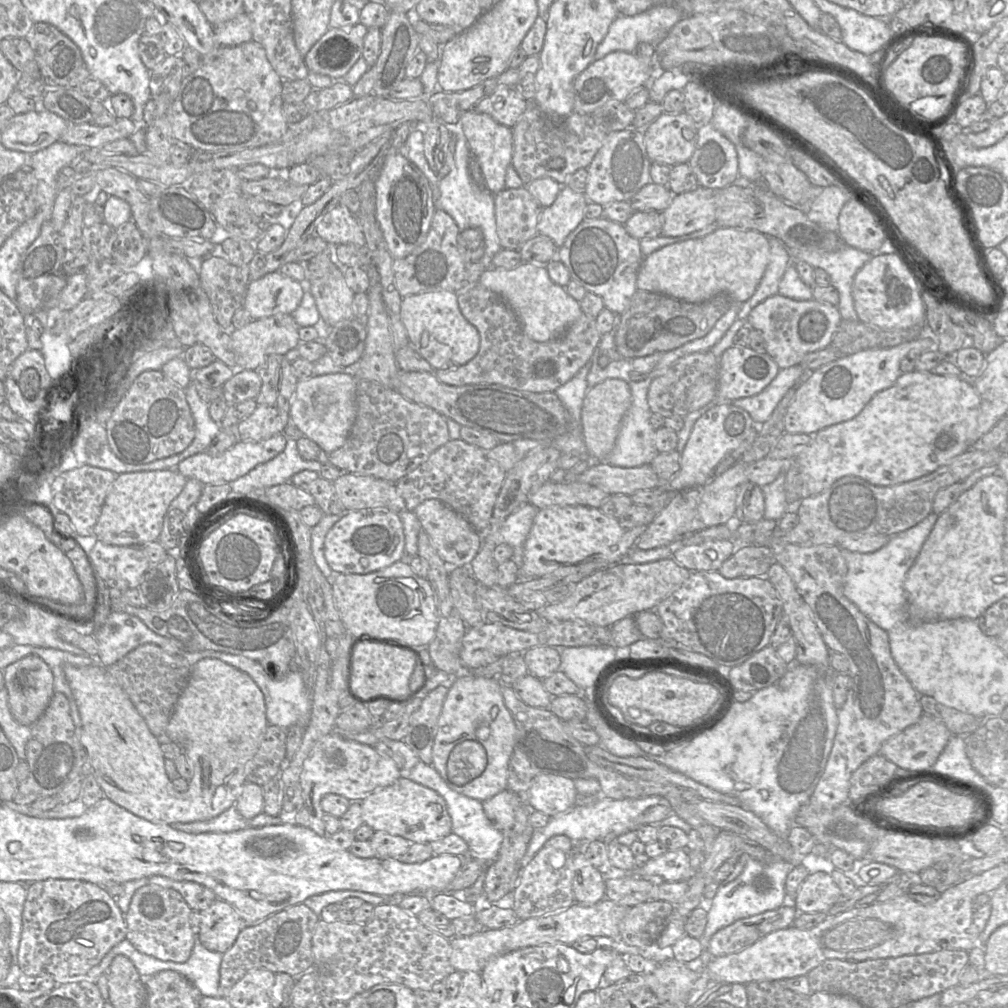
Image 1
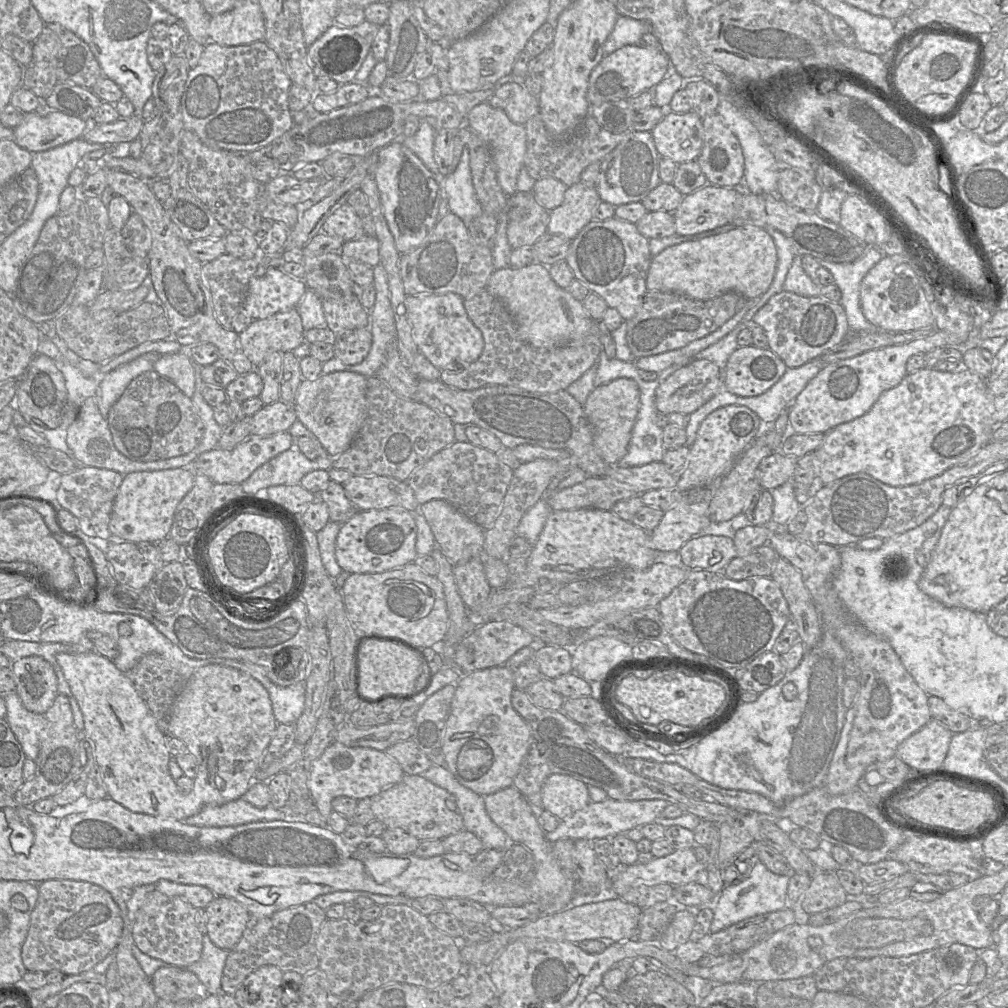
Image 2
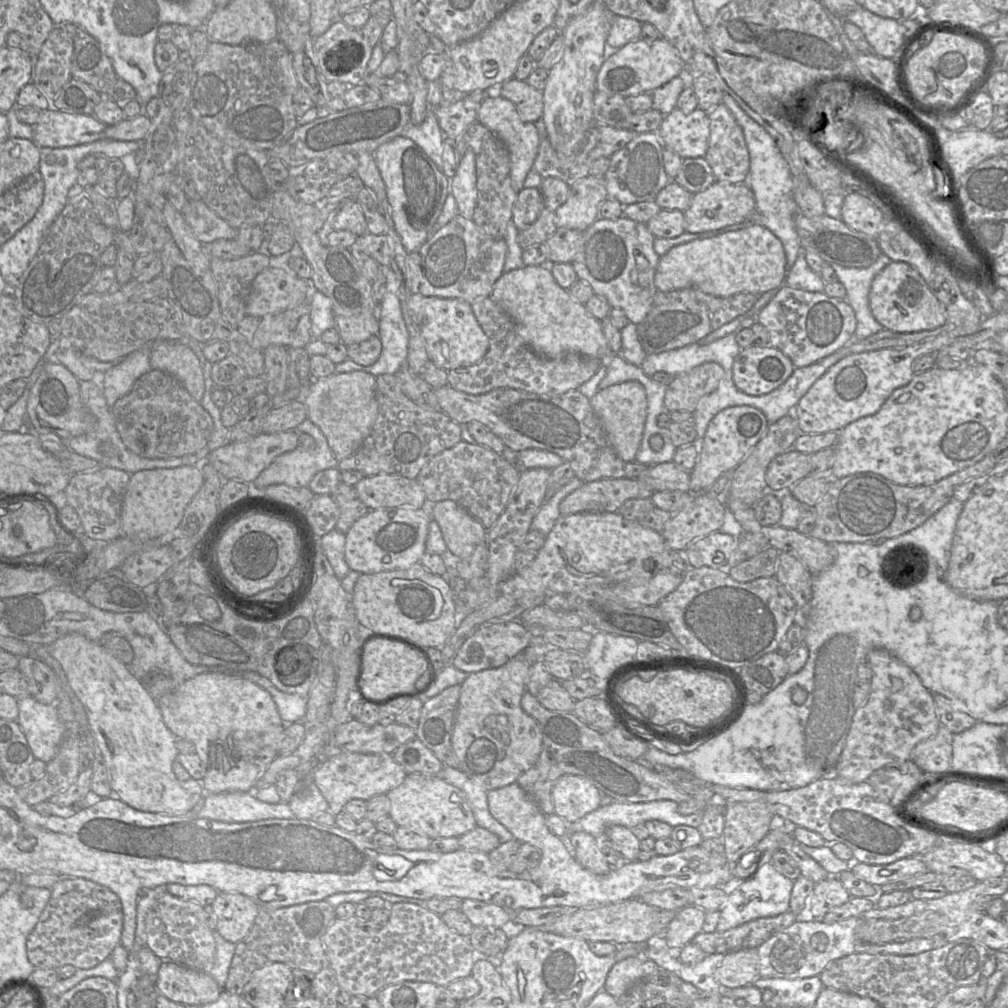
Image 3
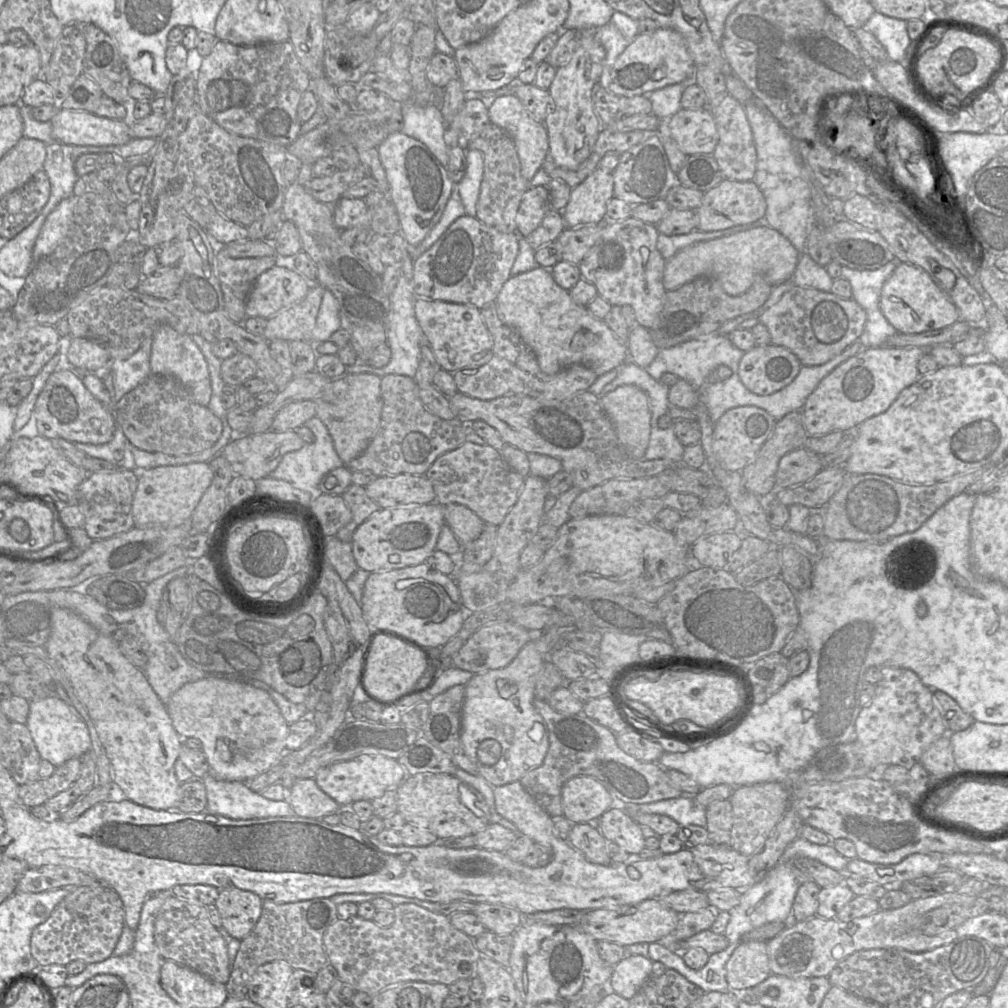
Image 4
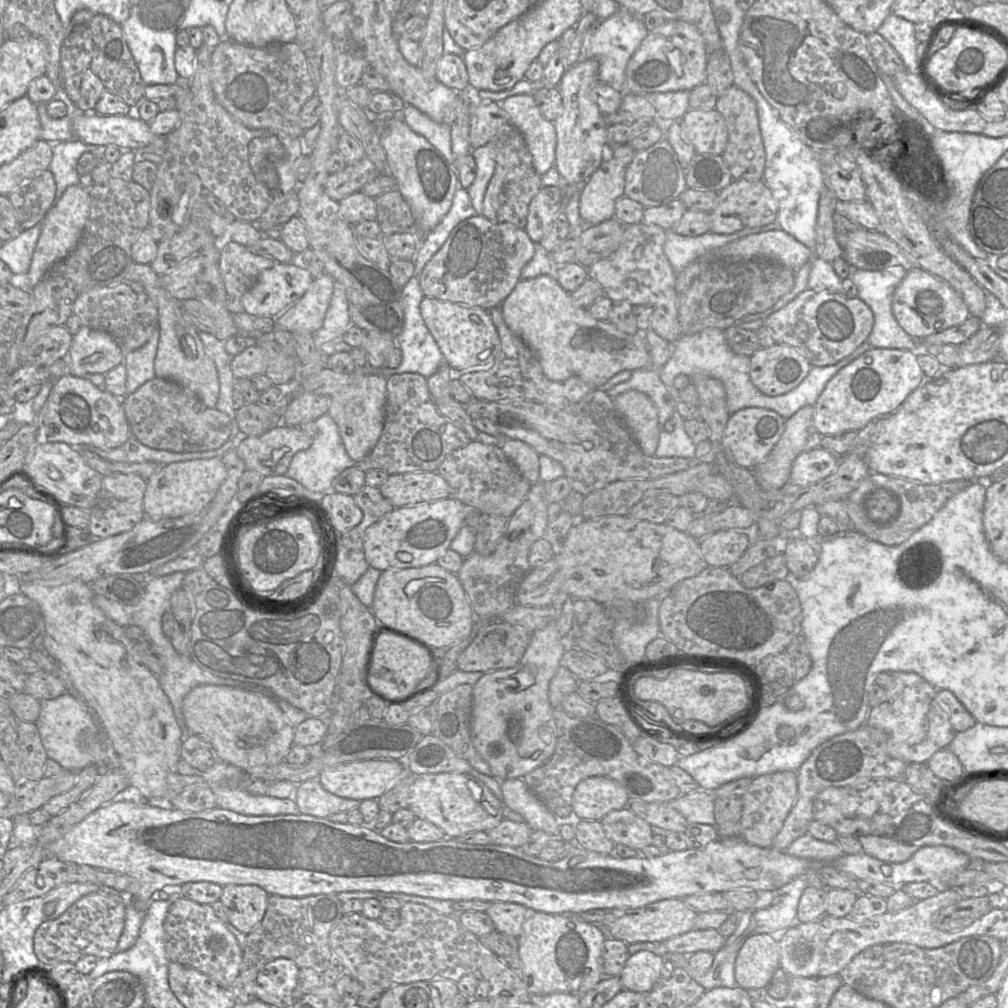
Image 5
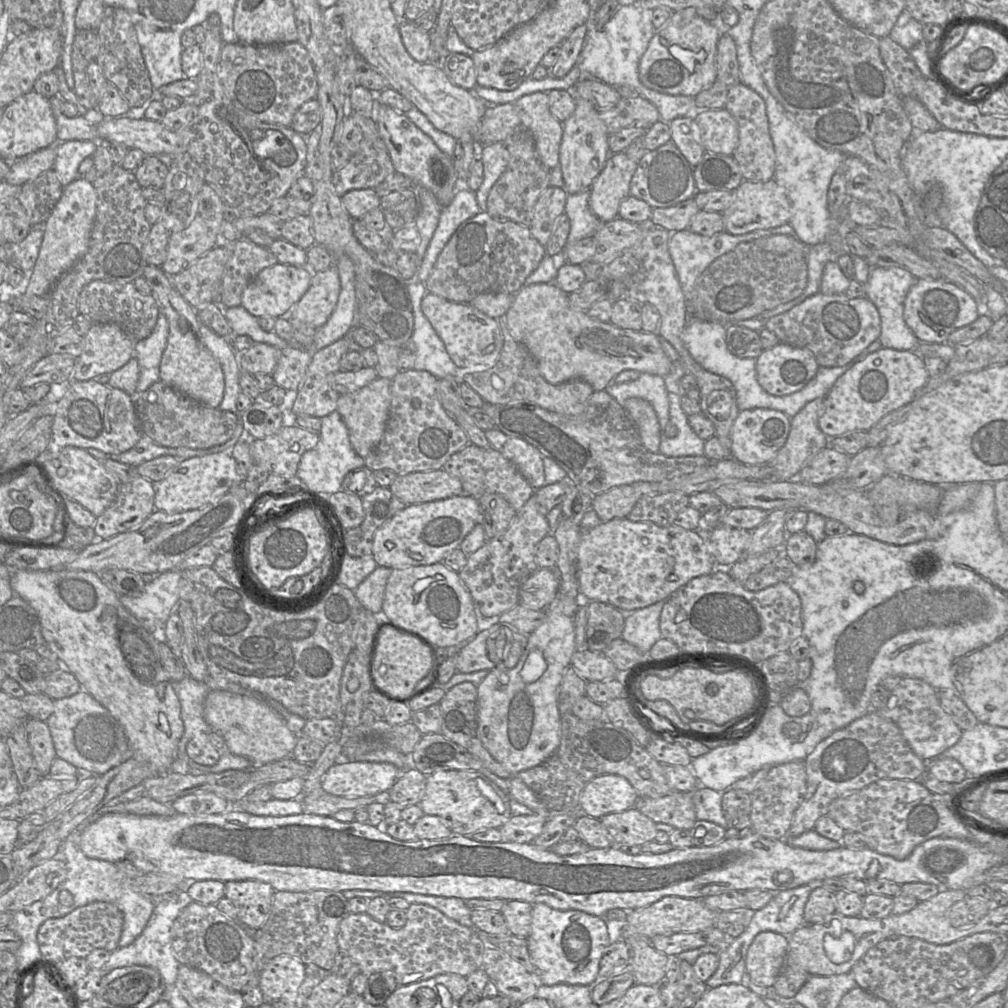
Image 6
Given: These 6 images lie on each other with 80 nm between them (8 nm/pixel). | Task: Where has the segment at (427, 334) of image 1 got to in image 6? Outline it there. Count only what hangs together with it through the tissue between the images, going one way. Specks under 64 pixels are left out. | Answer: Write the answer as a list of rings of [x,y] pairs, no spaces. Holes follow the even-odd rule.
[[[427,293],[421,302],[421,309],[429,320],[445,348],[459,368],[484,365],[492,368],[498,361],[502,347],[503,334],[497,319],[489,317],[469,303],[449,301],[438,295]]]

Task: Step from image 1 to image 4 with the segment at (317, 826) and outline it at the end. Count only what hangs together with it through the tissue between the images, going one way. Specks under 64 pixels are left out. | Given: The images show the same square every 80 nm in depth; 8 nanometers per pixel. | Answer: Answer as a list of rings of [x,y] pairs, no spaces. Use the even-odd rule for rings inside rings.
[[[362,755],[332,763],[320,769],[314,779],[321,790],[335,800],[342,809],[347,809],[354,802],[379,798],[387,790],[397,788],[407,776],[404,767],[397,759],[382,755]]]

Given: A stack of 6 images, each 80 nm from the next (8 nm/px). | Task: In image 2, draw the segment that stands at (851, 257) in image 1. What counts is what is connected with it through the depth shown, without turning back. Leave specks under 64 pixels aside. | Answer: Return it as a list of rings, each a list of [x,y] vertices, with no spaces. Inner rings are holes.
[[[867,247],[864,256],[852,263],[831,263],[819,260],[829,270],[842,294],[840,304],[845,310],[851,332],[882,331],[864,316],[860,304],[861,282],[869,270],[885,255],[877,247]]]

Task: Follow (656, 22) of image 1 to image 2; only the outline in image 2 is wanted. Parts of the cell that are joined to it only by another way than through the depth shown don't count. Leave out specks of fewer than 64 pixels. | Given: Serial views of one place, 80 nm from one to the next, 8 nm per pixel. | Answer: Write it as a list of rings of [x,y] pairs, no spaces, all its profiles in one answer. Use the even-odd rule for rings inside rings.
[[[620,15],[604,43],[605,56],[623,46],[638,44],[641,37],[651,30],[651,25],[646,21]]]

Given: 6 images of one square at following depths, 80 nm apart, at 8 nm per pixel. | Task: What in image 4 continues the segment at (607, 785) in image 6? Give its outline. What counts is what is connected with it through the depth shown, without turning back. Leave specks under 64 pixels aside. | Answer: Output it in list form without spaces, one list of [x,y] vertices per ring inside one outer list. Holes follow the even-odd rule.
[[[575,776],[561,791],[563,816],[572,824],[594,823],[616,801],[604,785],[592,776]]]

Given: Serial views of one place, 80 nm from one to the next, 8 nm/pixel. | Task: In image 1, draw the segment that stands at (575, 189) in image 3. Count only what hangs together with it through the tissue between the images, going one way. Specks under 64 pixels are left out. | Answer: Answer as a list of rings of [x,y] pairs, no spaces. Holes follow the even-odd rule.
[[[563,186],[552,205],[544,207],[539,216],[538,234],[549,237],[557,247],[585,219],[584,211],[589,201],[584,192]]]

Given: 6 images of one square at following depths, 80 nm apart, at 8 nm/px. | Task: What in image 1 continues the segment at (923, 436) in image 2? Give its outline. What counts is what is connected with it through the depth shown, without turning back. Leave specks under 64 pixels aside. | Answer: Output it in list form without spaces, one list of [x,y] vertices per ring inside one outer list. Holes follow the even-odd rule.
[[[912,371],[902,373],[897,381],[889,388],[878,392],[864,407],[864,409],[854,418],[838,424],[828,426],[816,434],[812,435],[812,441],[794,461],[800,467],[805,482],[806,496],[817,495],[831,487],[837,480],[845,476],[857,476],[875,486],[895,486],[926,476],[948,461],[961,455],[970,449],[967,442],[967,427],[970,424],[971,412],[976,411],[979,407],[980,398],[972,382],[962,376],[938,375],[932,371]]]

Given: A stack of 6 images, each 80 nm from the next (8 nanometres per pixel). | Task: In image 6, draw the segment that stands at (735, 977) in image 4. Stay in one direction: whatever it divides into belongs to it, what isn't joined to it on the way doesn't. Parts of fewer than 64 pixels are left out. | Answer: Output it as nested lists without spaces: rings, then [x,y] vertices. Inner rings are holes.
[[[763,931],[751,943],[746,957],[746,972],[755,984],[769,988],[788,960],[789,936]]]

